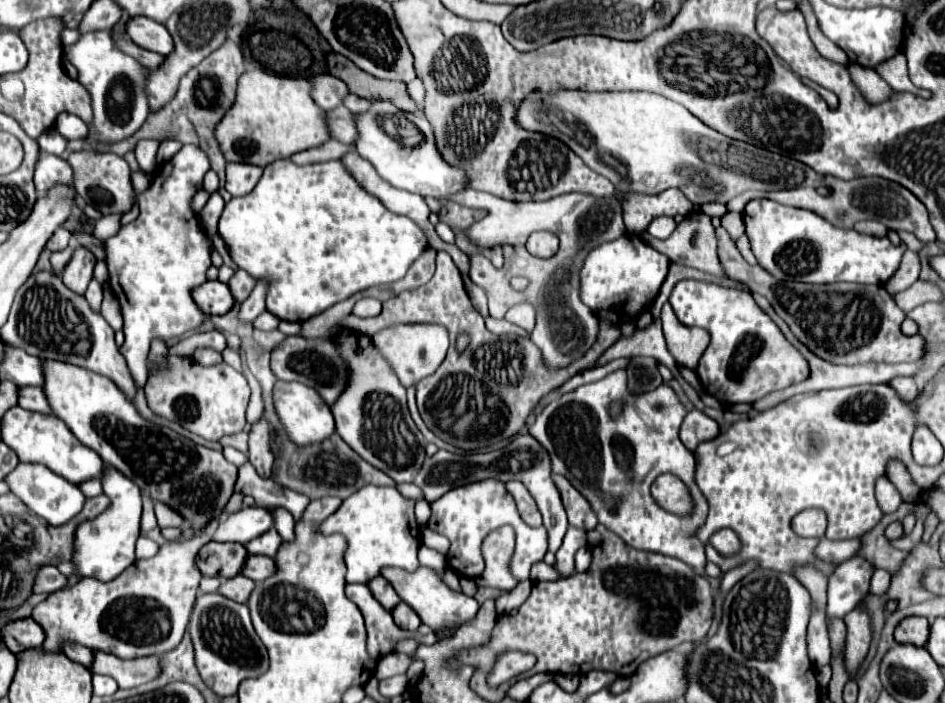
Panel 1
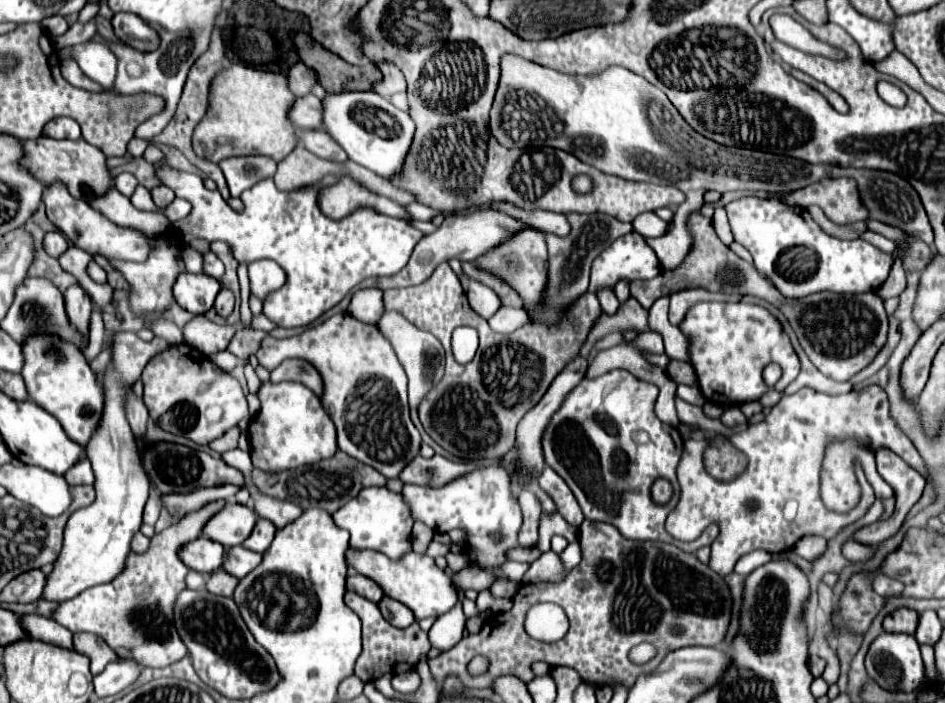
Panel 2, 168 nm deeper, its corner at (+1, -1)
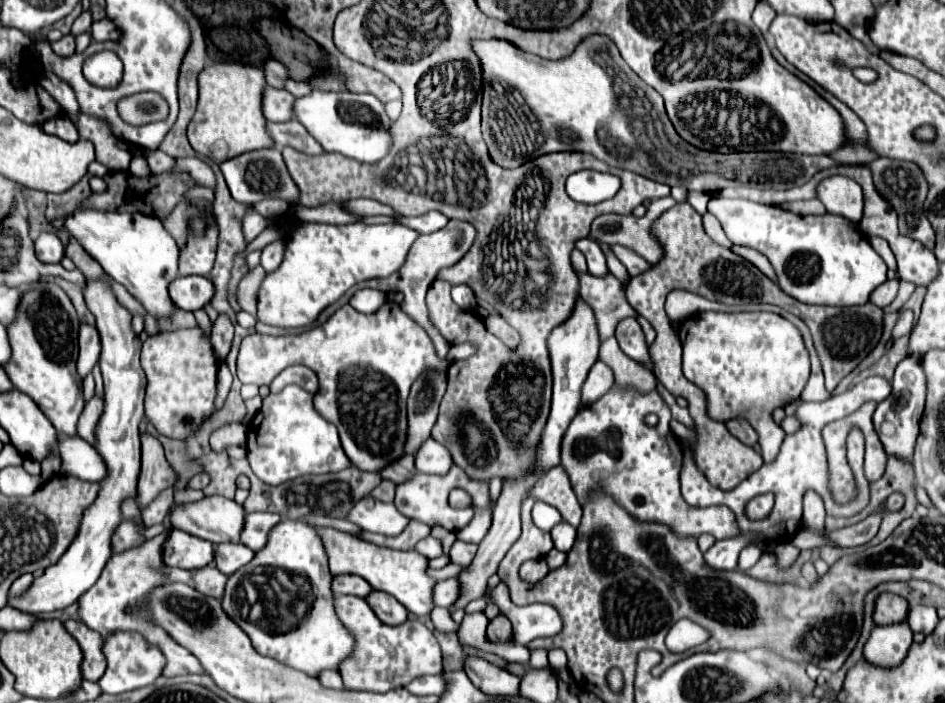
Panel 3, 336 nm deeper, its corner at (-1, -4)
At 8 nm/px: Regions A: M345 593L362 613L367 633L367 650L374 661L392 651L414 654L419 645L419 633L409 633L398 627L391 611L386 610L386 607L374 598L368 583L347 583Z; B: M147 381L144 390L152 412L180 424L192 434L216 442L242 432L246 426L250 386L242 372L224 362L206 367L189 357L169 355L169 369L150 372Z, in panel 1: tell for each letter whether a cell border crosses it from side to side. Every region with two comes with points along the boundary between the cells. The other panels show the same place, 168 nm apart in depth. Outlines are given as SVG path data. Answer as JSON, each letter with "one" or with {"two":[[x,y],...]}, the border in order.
{"A":{"two":[[417,639],[412,637],[400,638],[393,645],[393,650]]},"B":"one"}

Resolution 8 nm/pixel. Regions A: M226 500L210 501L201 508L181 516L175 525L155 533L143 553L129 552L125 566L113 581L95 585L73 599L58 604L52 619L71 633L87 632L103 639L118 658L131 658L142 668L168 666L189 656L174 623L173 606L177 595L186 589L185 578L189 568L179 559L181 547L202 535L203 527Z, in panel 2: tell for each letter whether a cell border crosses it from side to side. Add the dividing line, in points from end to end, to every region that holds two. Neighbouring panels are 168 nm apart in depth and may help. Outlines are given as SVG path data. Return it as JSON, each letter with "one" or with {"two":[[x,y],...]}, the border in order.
{"A":"one"}

